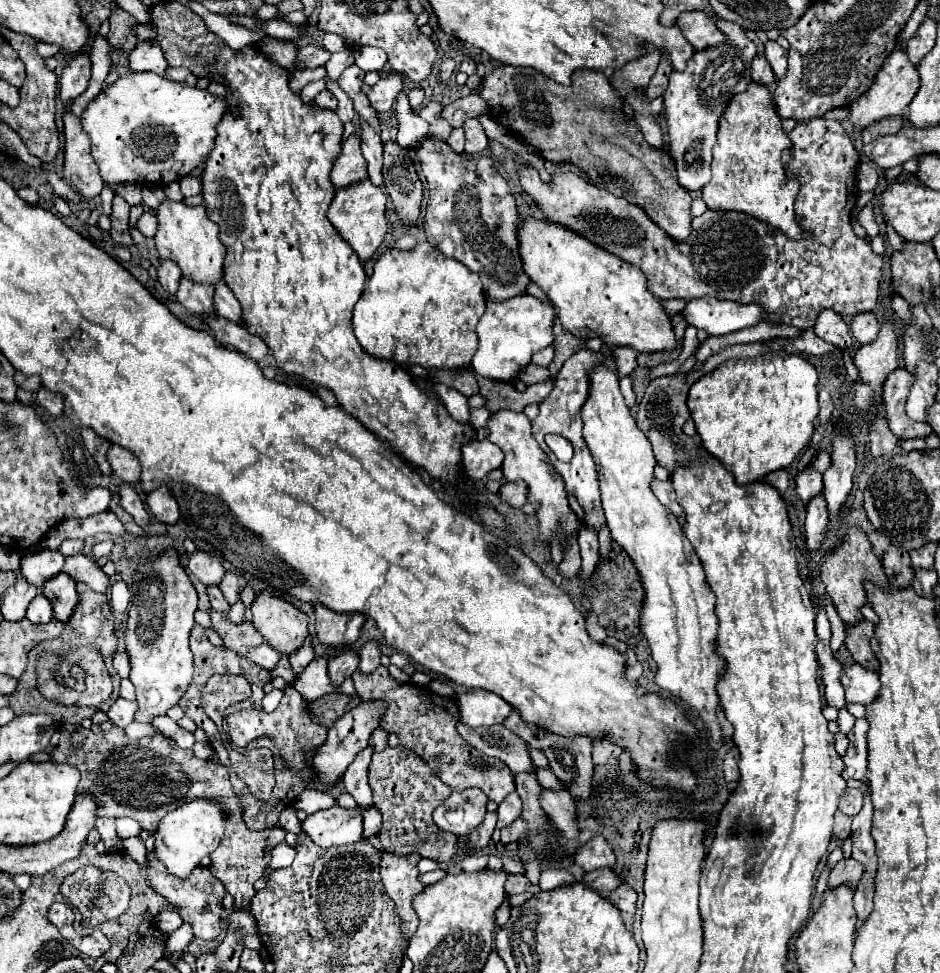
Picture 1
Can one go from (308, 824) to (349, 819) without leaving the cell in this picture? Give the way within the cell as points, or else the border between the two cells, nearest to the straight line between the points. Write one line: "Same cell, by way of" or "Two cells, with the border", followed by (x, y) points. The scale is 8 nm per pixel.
Same cell, by way of (338, 821)

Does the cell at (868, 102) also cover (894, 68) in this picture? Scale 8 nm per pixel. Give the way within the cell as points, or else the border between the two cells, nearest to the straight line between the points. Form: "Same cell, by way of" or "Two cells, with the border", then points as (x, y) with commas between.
Same cell, by way of (881, 95), (893, 82)

